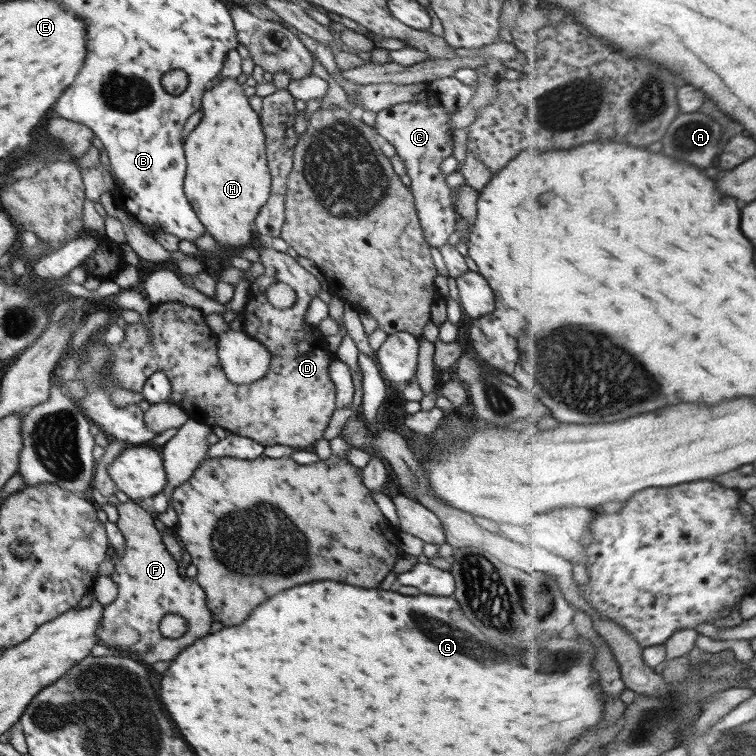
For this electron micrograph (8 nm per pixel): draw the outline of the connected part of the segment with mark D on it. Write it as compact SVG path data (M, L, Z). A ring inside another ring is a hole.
M270 245L264 249L260 248L259 253L264 273L251 283L248 301L242 313L245 332L264 344L270 352L272 359L268 373L264 377L244 385L232 383L220 366L218 338L206 324L205 315L199 308L178 301L154 304L148 313L147 321L140 320L139 323L127 324L124 340L114 345L108 343L110 359L106 365L106 374L114 378L118 388L142 392L144 383L154 372L164 372L172 386L172 395L168 397L168 403L180 406L191 420L200 421L212 428L221 426L235 435L255 440L267 449L272 449L274 445L284 445L300 450L314 445L318 439L323 438L324 431L337 409L336 387L328 370L336 353L330 351L326 338L320 335L320 331L316 331L320 326L310 328L304 323L310 301L327 286L319 282L296 261L296 258L287 253L278 252ZM276 282L284 282L294 289L296 293L294 306L280 310L268 302L266 289Z

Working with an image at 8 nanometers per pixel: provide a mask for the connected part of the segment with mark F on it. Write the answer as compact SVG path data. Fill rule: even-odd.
M129 501L117 505L117 509L120 518L116 524L124 536L124 549L109 577L118 584L118 595L113 602L103 606L96 636L102 645L115 648L124 656L131 656L140 662L152 665L172 660L184 646L210 632L213 622L206 606L204 589L196 579L180 575L178 561L165 548L154 519L144 508ZM168 614L178 614L188 621L188 630L182 637L167 639L160 632L160 622Z

